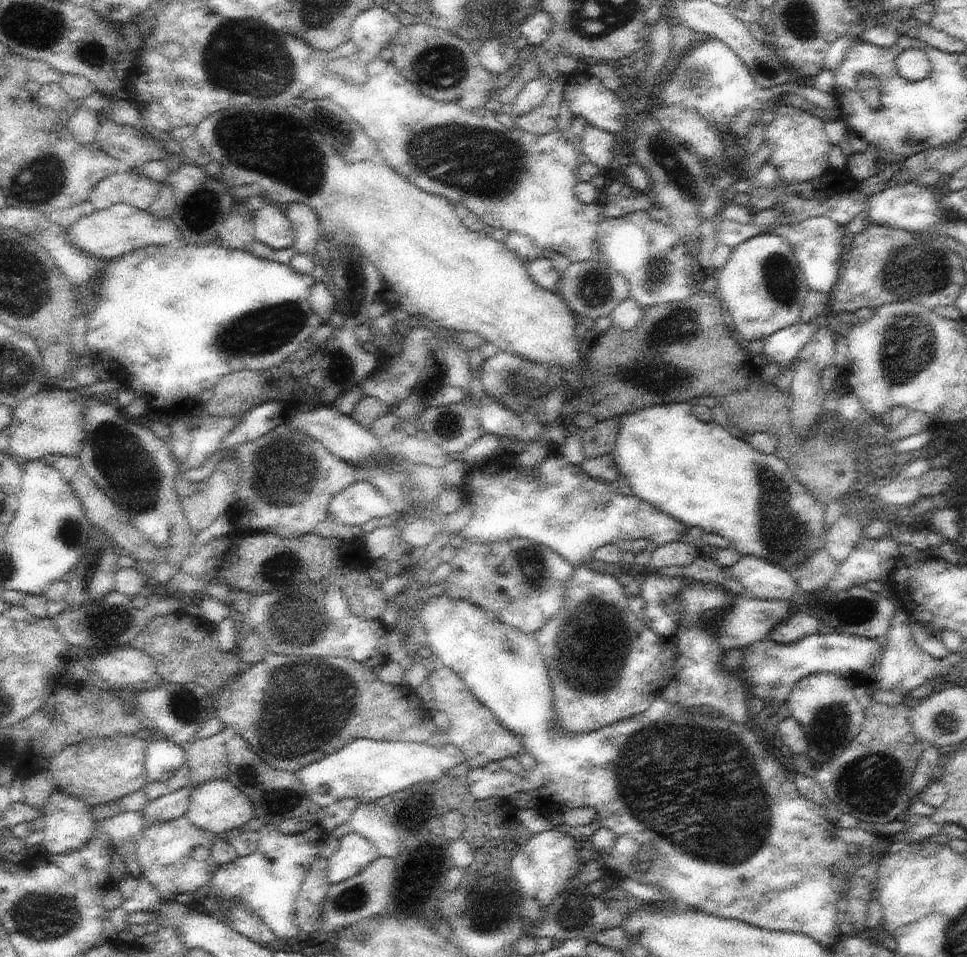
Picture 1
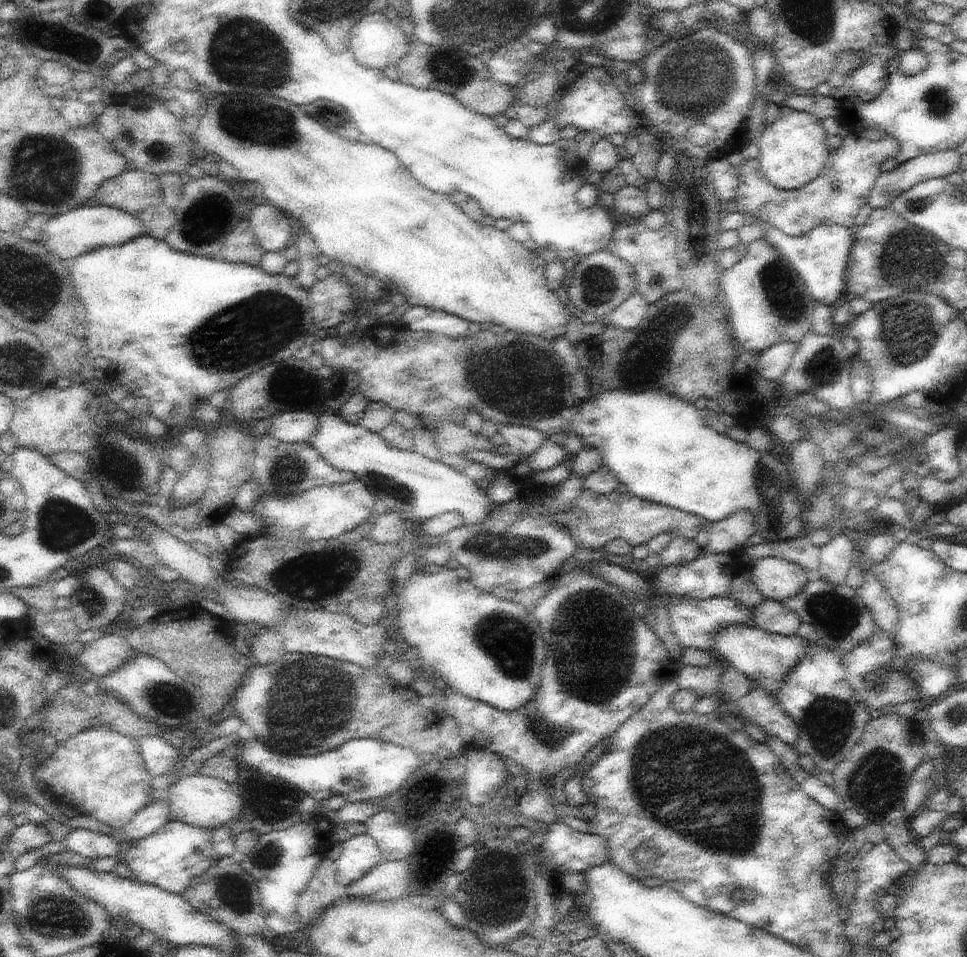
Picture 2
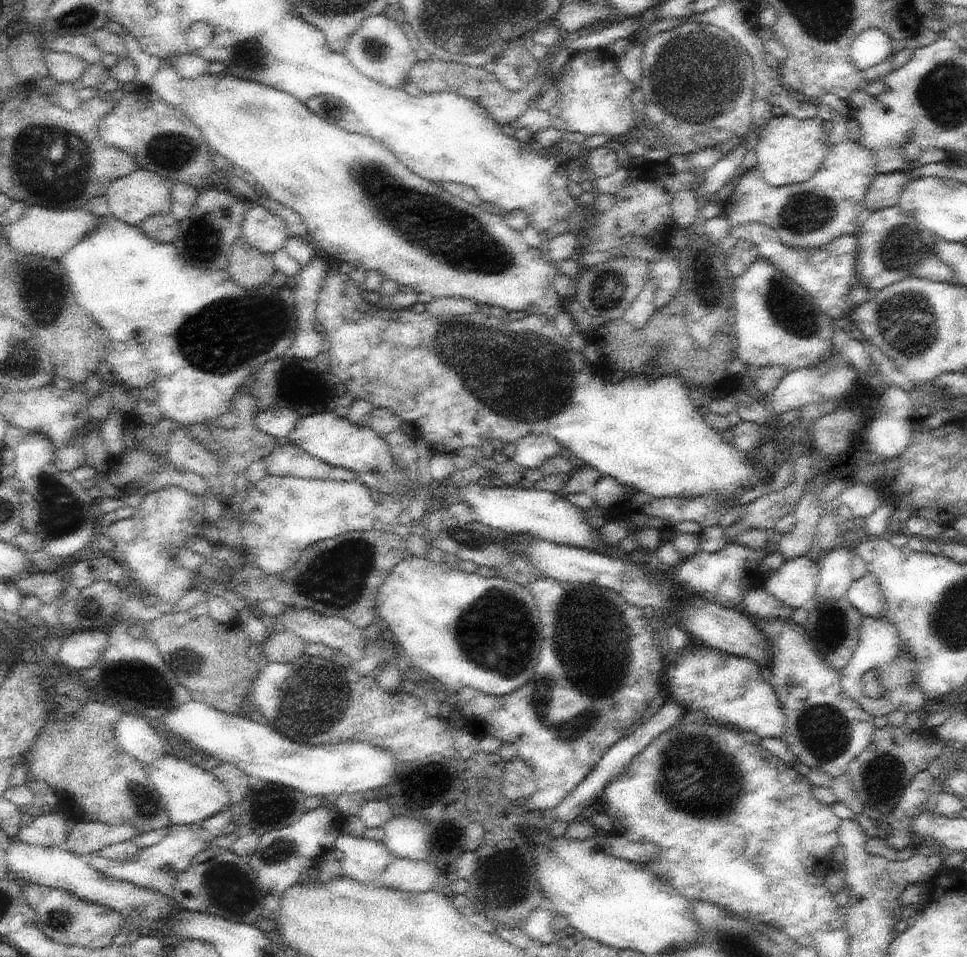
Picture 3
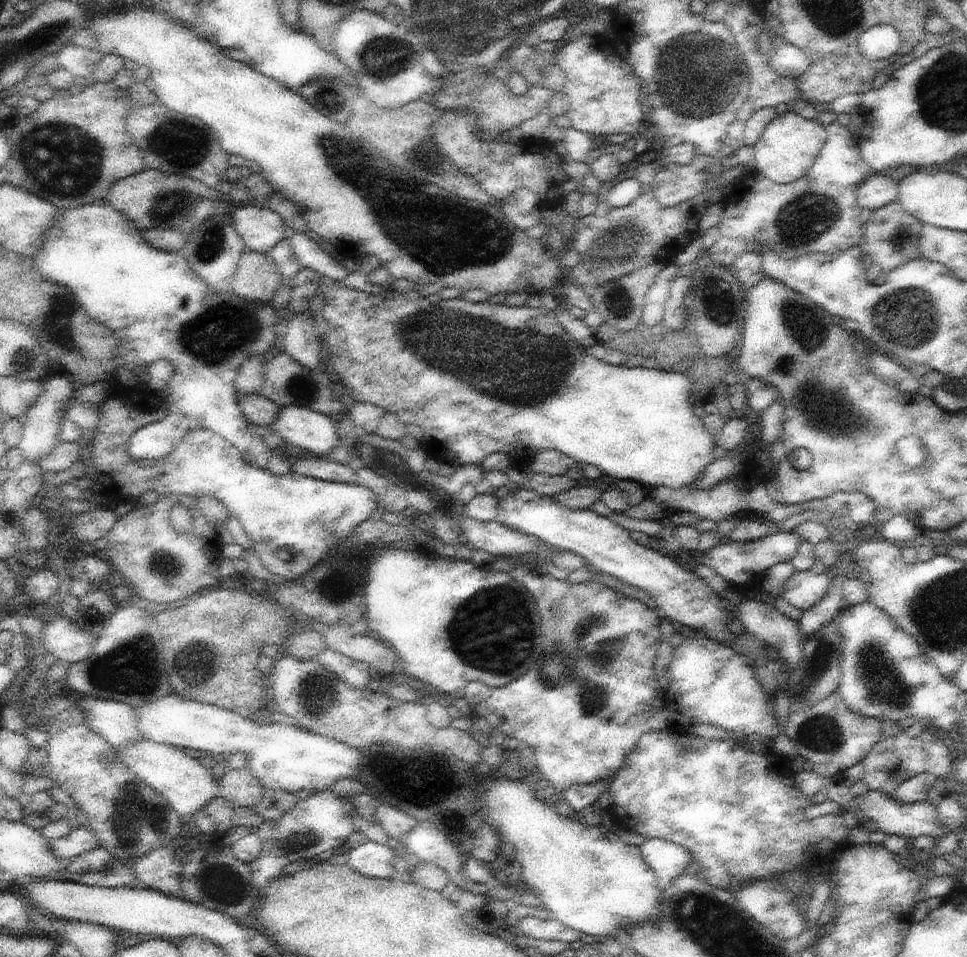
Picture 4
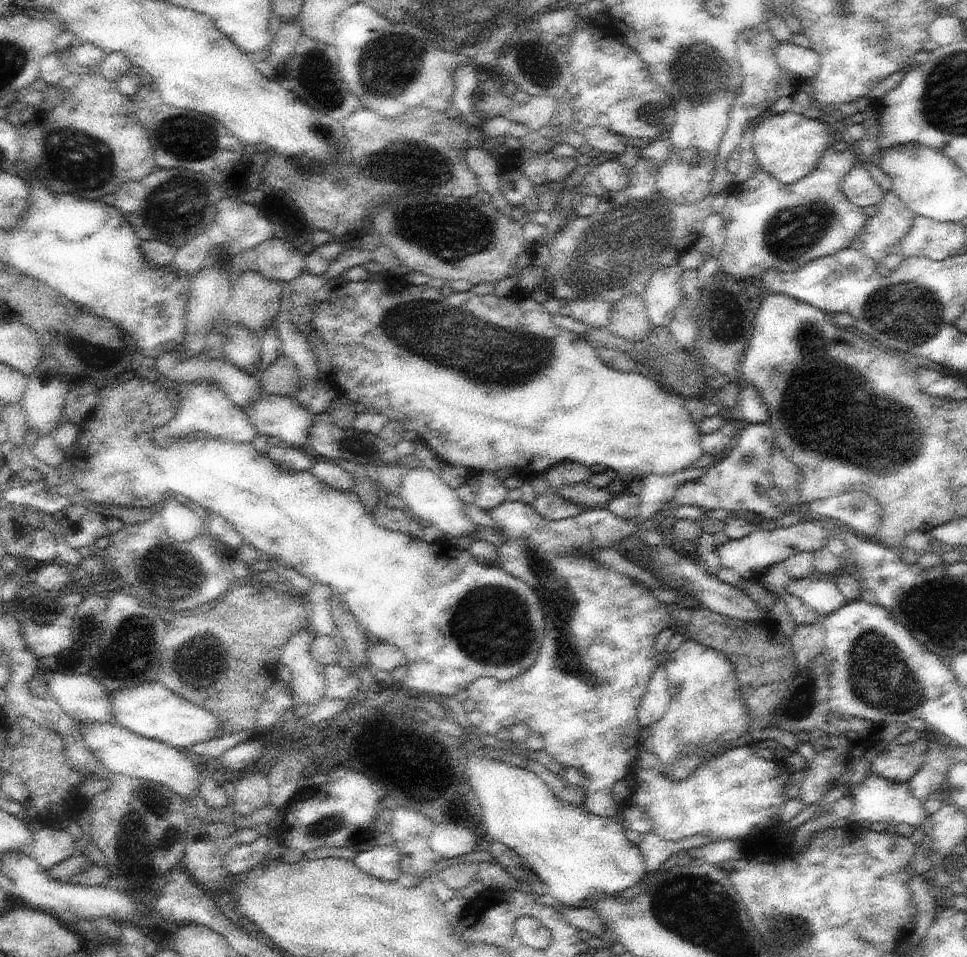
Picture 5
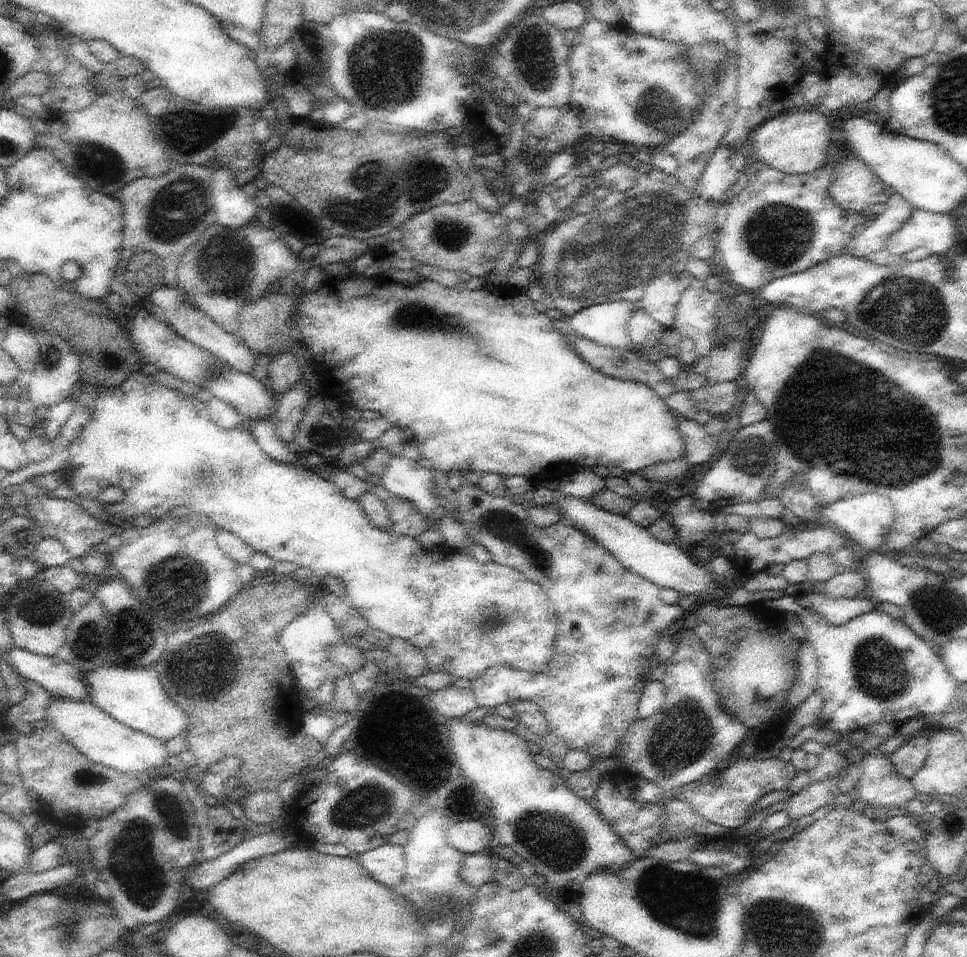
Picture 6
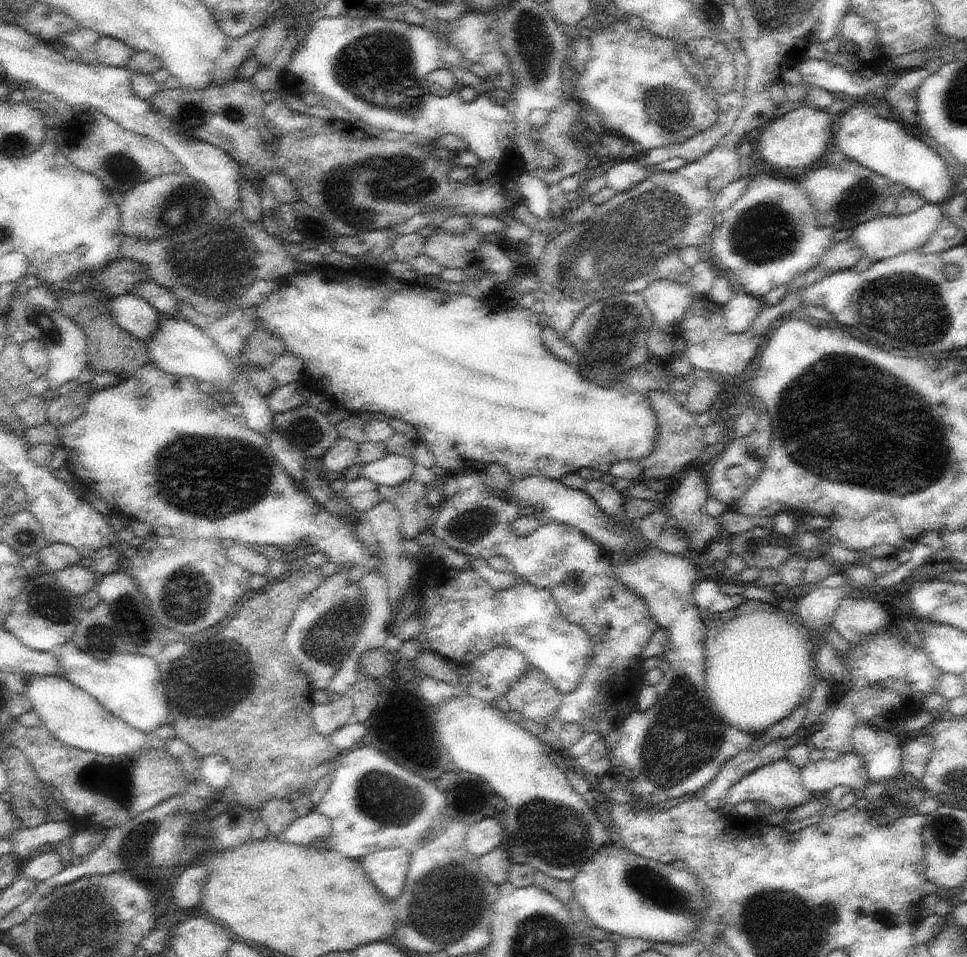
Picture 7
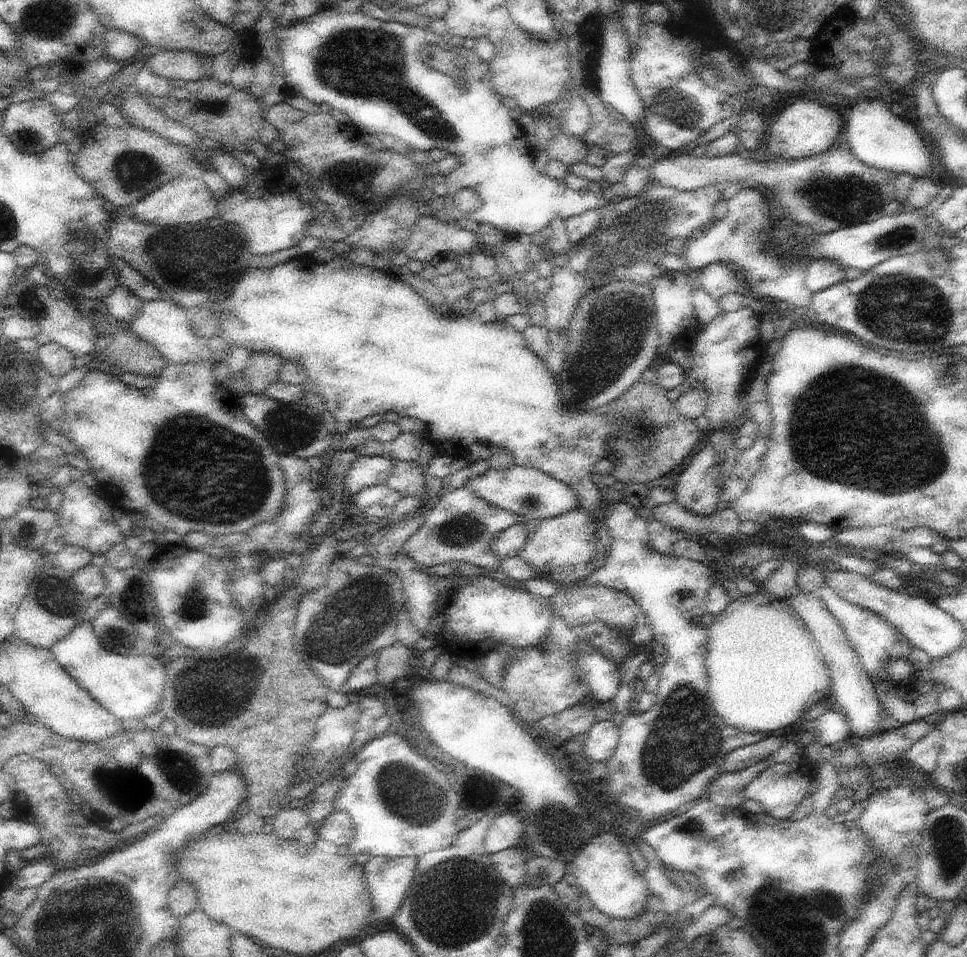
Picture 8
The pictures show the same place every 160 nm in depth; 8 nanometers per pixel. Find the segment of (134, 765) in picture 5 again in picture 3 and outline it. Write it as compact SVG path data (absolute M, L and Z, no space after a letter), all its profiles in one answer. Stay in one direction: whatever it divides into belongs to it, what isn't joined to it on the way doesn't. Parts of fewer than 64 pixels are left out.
M169 750L152 764L144 765L150 782L166 803L171 825L200 823L224 808L231 806L229 792L212 771L202 768L198 761L182 758L178 752Z

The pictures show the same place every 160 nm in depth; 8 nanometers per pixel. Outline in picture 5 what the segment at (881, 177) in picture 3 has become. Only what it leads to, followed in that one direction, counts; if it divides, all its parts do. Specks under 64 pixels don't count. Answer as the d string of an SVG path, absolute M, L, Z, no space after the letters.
M864 160L855 164L855 167L845 176L842 183L842 192L852 204L857 207L877 206L884 200L885 193L865 168Z

